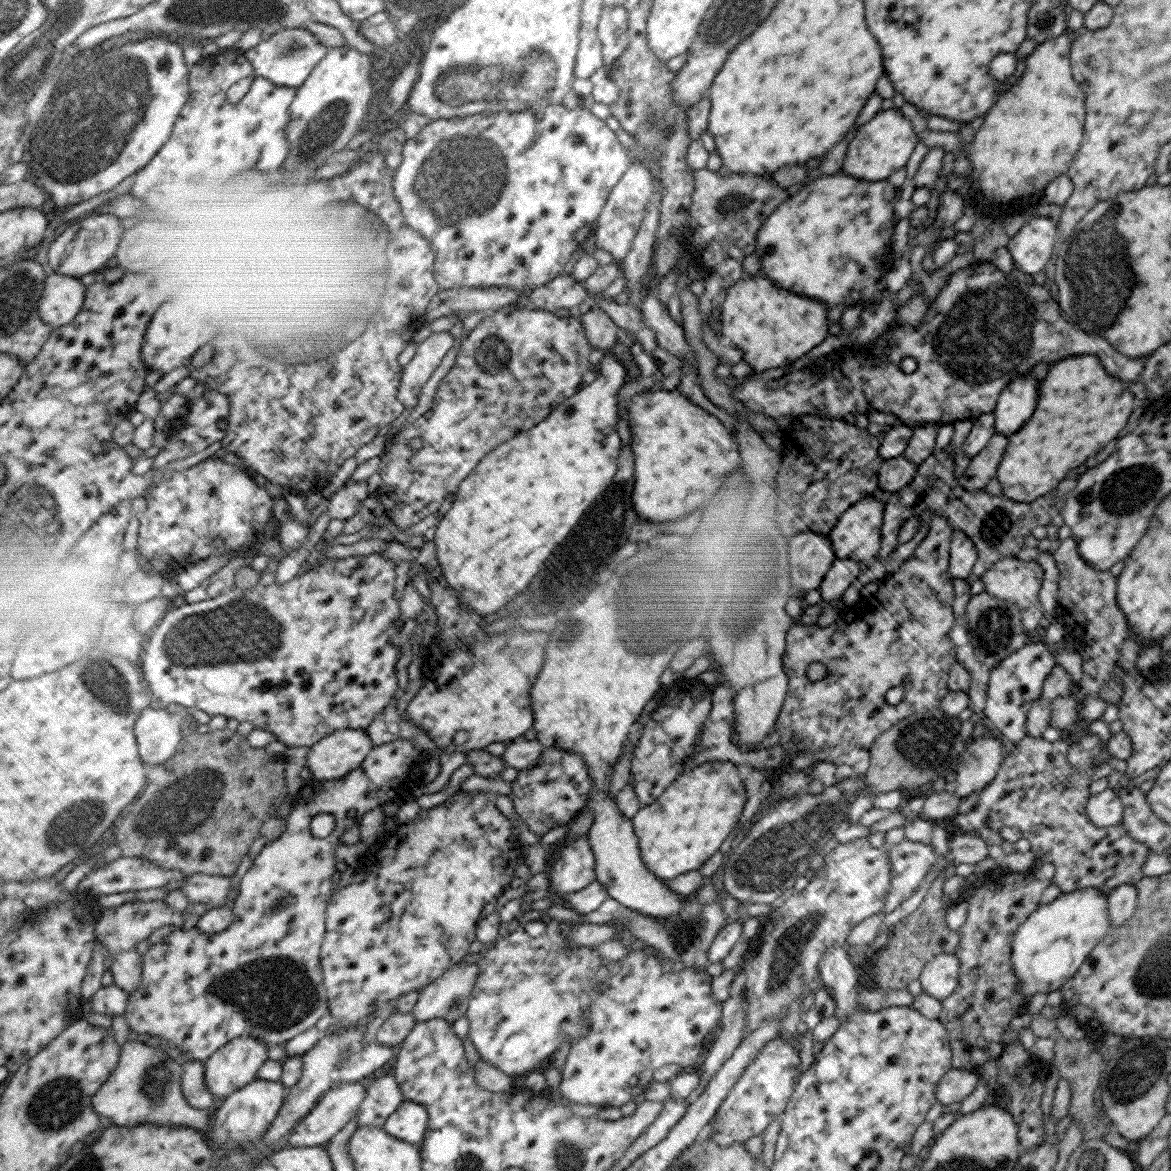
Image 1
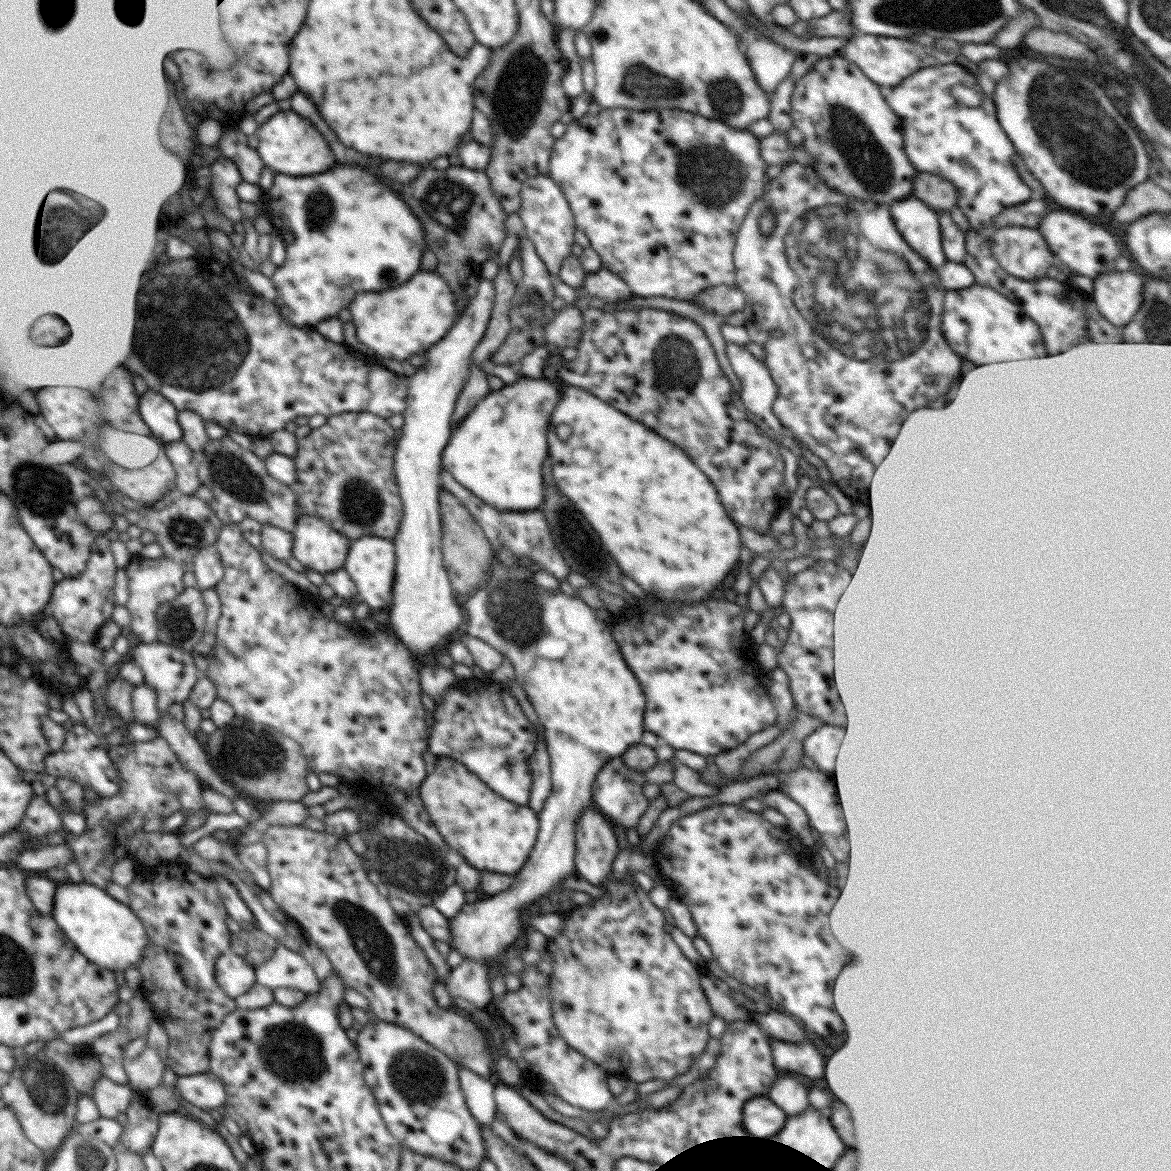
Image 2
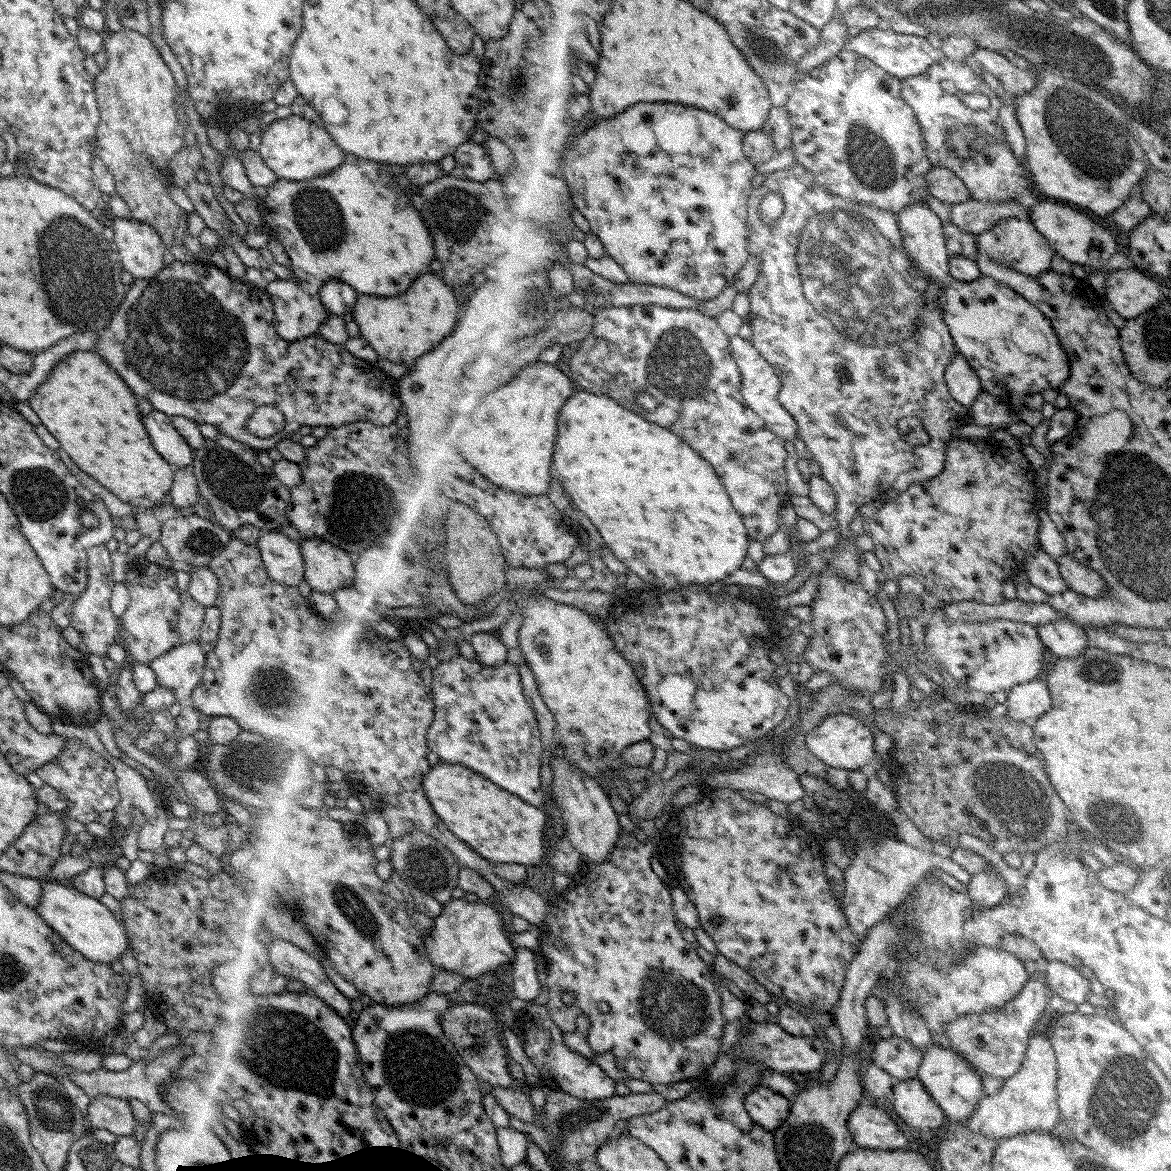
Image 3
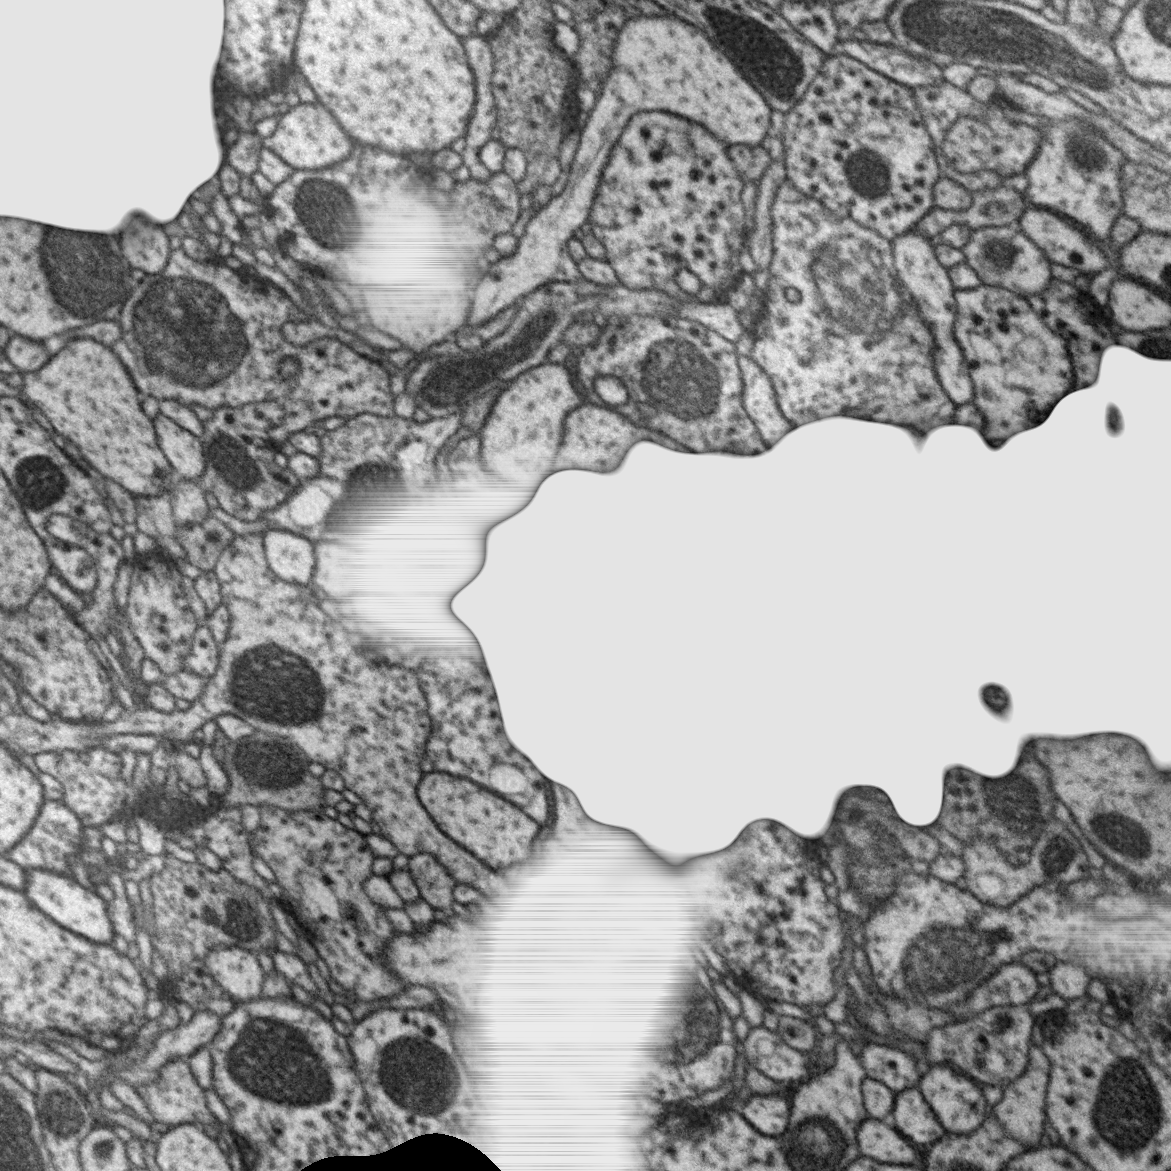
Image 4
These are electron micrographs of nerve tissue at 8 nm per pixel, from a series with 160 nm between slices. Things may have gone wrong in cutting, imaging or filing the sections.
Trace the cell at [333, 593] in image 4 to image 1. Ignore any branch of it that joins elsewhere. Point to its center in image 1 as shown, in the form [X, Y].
[857, 535]

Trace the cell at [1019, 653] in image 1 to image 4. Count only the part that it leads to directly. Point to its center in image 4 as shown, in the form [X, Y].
[203, 659]

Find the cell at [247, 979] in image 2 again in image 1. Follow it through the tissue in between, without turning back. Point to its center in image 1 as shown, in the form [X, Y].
[938, 979]

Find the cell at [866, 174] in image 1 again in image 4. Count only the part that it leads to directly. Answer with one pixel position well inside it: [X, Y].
[308, 138]

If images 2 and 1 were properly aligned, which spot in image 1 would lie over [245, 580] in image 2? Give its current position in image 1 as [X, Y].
[925, 580]

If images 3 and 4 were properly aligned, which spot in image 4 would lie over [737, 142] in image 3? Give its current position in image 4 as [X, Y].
[734, 149]

